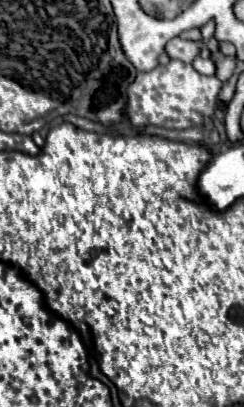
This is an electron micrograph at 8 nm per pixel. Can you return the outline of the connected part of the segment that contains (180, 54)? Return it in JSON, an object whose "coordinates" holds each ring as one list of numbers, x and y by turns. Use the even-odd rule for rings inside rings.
{"coordinates":[[174,37,166,43,164,51,170,59,178,59,178,61,184,61,184,63,192,63,192,59,198,55,200,47,204,43,194,43,194,41,184,41,180,37]]}

